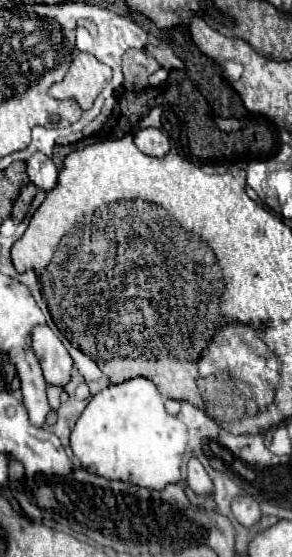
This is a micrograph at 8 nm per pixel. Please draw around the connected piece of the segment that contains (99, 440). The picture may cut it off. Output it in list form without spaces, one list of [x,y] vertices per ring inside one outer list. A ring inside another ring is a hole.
[[[147,378],[125,380],[123,384],[111,384],[109,388],[97,392],[71,432],[71,450],[85,470],[91,470],[91,474],[99,474],[107,480],[123,480],[151,490],[163,490],[167,484],[177,484],[181,480],[185,446],[187,426],[179,418],[167,414],[163,396]]]

